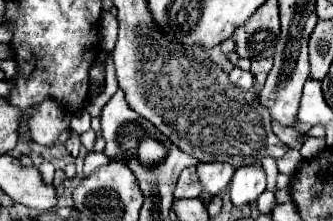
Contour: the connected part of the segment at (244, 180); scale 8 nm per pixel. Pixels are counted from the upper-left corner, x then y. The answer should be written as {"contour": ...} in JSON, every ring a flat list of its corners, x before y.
{"contour":[[261,163,241,165,237,167,231,185,231,201,233,205,247,205,255,201,265,191,265,169]]}

